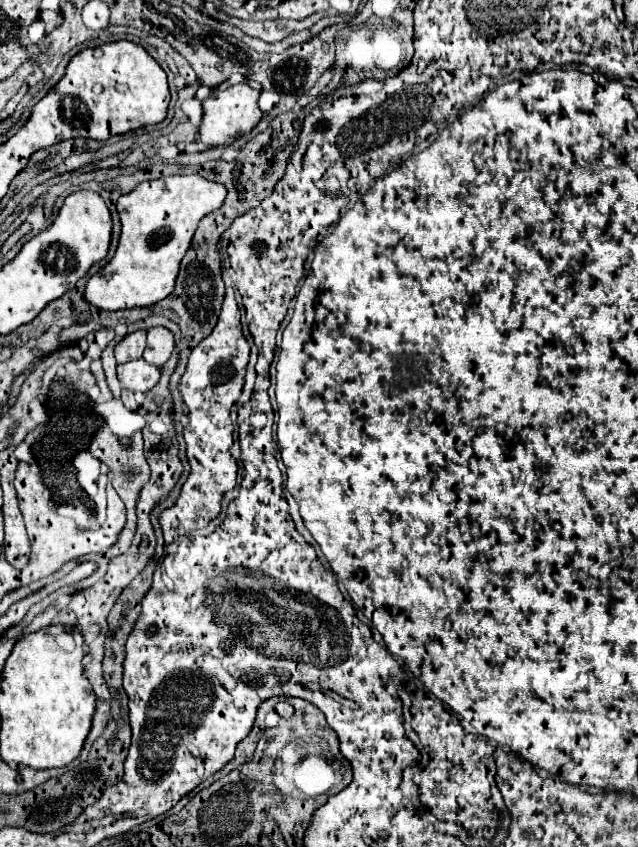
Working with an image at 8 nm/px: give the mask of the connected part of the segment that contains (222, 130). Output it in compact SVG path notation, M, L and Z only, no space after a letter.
M246 83L232 85L224 91L212 91L212 95L202 101L204 115L202 115L202 121L198 127L202 143L206 143L208 147L230 145L238 137L248 135L258 125L258 121L262 119L262 111L258 107L258 95L260 95L260 91L248 87Z

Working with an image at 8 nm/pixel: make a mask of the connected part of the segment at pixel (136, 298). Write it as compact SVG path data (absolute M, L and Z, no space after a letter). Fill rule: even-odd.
M172 175L140 183L116 203L120 215L120 239L114 257L88 279L86 303L120 311L156 305L174 291L180 261L190 247L198 221L218 209L226 197L226 187L198 175Z

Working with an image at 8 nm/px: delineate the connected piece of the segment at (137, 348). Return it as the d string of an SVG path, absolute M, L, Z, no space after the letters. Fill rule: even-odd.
M132 331L124 335L124 339L116 345L116 361L118 363L128 363L134 359L140 359L146 349L146 331Z

